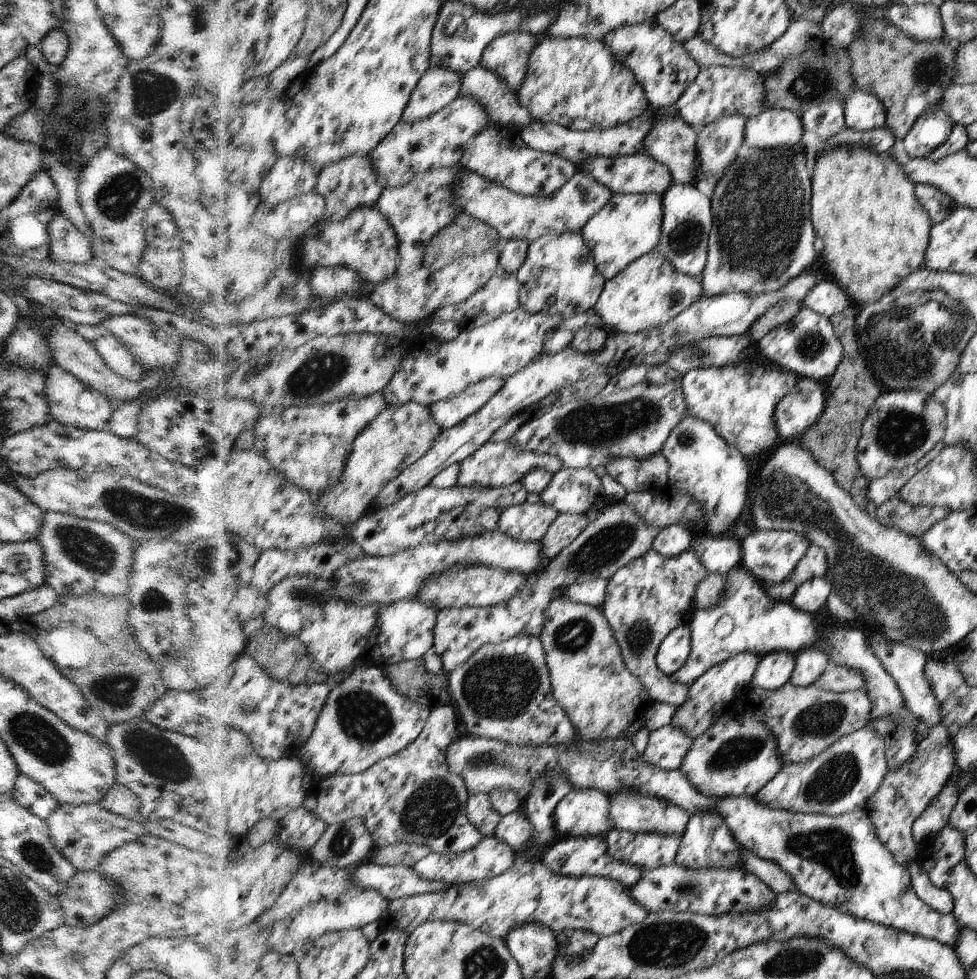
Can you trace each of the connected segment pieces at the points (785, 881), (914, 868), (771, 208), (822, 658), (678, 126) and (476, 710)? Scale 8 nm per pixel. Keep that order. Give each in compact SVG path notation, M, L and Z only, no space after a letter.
M743 850L742 856L740 856L740 864L750 874L755 874L756 878L762 880L776 894L796 889L794 880L776 862L758 858L752 852Z
M915 858L908 862L907 869L911 872L910 880L915 892L924 903L942 914L950 914L955 908L954 895L951 891L937 886Z
M795 146L788 148L772 148L772 150L752 150L752 154L743 162L732 161L722 173L724 176L716 182L714 194L711 197L712 211L714 212L715 224L712 225L711 233L708 234L707 264L701 276L703 283L703 296L713 297L741 291L749 295L768 294L776 292L782 286L788 286L793 278L800 278L810 266L820 266L820 253L822 253L821 238L816 234L816 227L812 222L812 175L814 173L810 157L806 152L796 150Z
M818 647L808 648L796 654L796 670L792 673L788 685L815 685L830 665L827 656Z
M658 116L652 124L654 130L644 138L644 151L654 160L668 166L673 183L693 184L698 182L698 133L687 122L670 116Z
M520 635L509 638L507 641L500 642L500 644L487 643L478 650L458 669L449 674L449 681L451 686L451 695L453 700L450 701L450 705L456 714L458 714L458 736L480 736L480 738L492 738L494 740L502 740L502 742L508 742L512 746L548 746L552 745L572 745L575 741L578 741L578 732L573 727L573 724L568 720L568 715L563 707L560 707L556 702L554 687L551 685L551 673L550 668L547 666L547 655L543 648L542 640L536 635Z

